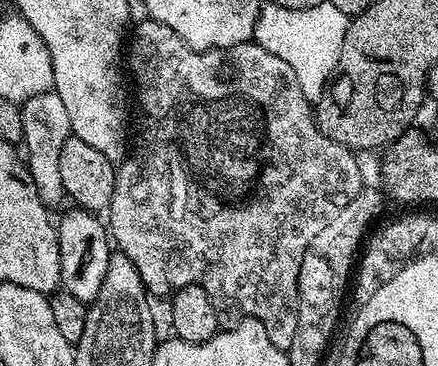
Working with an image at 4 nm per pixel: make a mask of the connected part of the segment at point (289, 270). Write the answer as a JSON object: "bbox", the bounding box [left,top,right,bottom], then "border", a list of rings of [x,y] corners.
{"bbox":[109,16,363,350],"border":[[[150,16],[144,17],[144,22],[134,30],[129,38],[129,45],[125,50],[125,66],[129,71],[129,78],[135,81],[135,90],[133,86],[133,98],[139,101],[139,110],[143,113],[143,131],[139,134],[139,139],[134,139],[133,145],[130,147],[129,153],[122,162],[118,163],[115,172],[115,187],[113,188],[113,200],[109,207],[109,215],[111,214],[111,222],[109,218],[109,234],[113,239],[114,245],[117,247],[118,253],[124,254],[136,266],[137,272],[144,282],[144,288],[148,295],[154,296],[156,299],[166,299],[168,296],[175,293],[176,290],[185,288],[186,286],[200,286],[205,288],[205,292],[209,292],[209,296],[215,301],[216,307],[220,311],[236,310],[239,316],[243,318],[256,318],[258,322],[265,328],[265,332],[269,332],[269,340],[273,340],[273,344],[277,344],[277,348],[288,350],[293,344],[293,336],[297,336],[297,312],[299,311],[299,273],[301,272],[301,260],[305,256],[305,252],[309,248],[309,244],[315,237],[323,231],[326,226],[333,224],[333,220],[337,220],[337,216],[341,216],[341,208],[345,208],[345,204],[349,204],[349,200],[353,200],[363,189],[363,174],[359,171],[359,162],[356,151],[349,149],[347,146],[341,145],[337,140],[333,140],[329,136],[325,136],[325,132],[321,132],[318,122],[315,120],[315,110],[313,109],[312,99],[305,96],[305,92],[301,92],[301,84],[297,84],[297,76],[293,76],[293,68],[289,68],[289,64],[285,64],[285,60],[281,60],[281,56],[273,56],[273,52],[269,52],[265,48],[261,48],[259,43],[252,40],[250,42],[242,42],[236,46],[230,46],[224,50],[194,50],[189,44],[185,44],[185,40],[181,40],[181,36],[177,36],[177,32],[173,32],[173,28],[169,28],[169,24],[161,24]]]}

